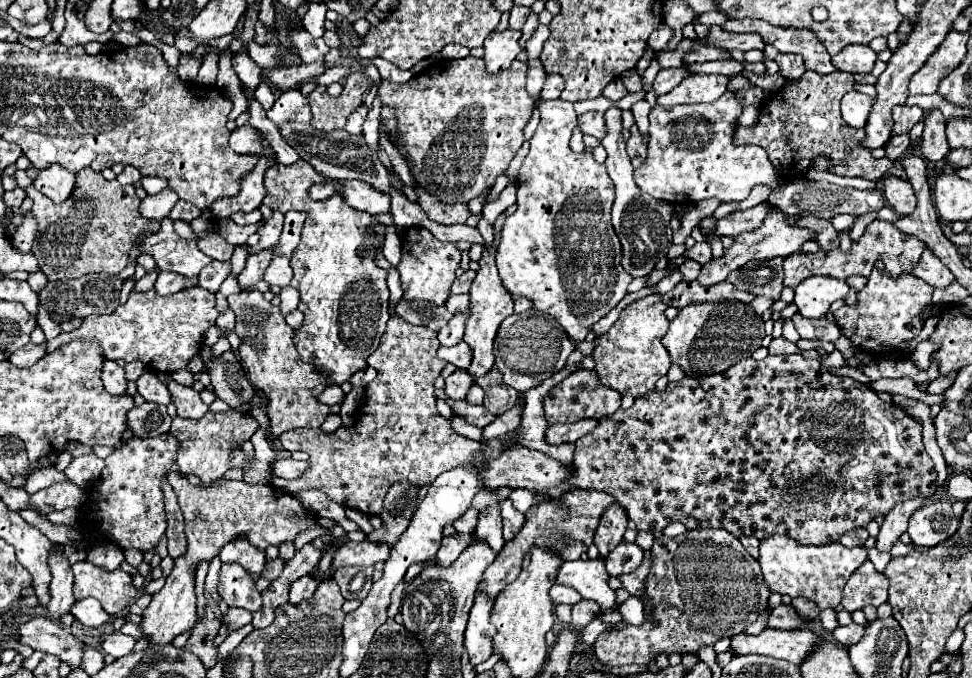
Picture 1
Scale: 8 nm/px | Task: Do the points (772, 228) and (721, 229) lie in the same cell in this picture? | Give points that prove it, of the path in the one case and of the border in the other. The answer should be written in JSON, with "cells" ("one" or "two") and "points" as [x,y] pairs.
{"cells":"two","points":[[733,237],[738,237],[740,234],[745,234],[746,232],[751,232],[752,230],[757,230],[766,221],[768,214],[773,213],[775,209]]}

